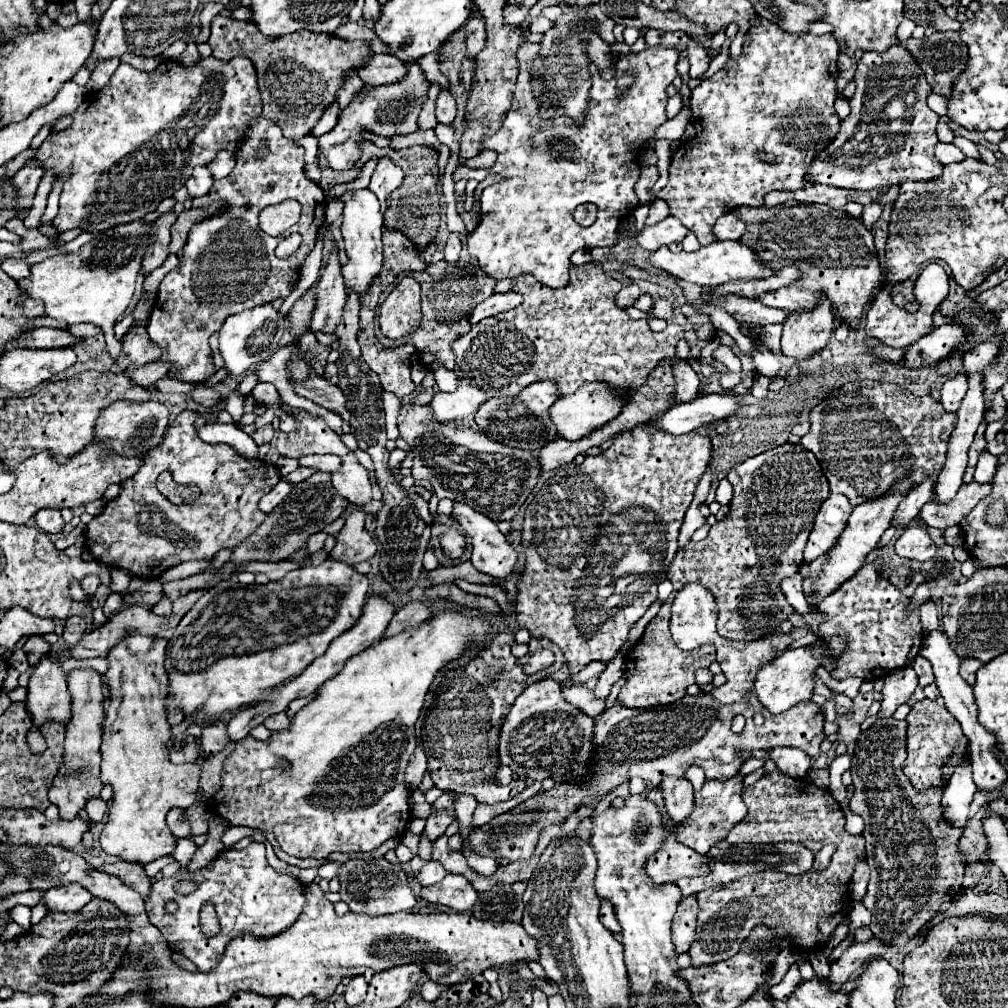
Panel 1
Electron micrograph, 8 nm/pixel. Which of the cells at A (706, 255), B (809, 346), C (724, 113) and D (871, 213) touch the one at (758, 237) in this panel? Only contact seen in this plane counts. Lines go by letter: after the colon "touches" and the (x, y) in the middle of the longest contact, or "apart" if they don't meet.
A: touches (755, 255)
B: touches (816, 304)
C: touches (745, 205)
D: touches (864, 224)

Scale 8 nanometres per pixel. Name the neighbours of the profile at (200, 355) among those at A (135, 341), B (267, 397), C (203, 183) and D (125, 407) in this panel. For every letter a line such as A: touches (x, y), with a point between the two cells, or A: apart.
A: touches (154, 342)
B: apart
C: touches (206, 192)
D: apart

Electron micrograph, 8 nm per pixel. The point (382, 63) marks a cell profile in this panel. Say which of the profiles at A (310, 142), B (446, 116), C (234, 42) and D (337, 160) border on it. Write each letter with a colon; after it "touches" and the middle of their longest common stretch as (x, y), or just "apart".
A: apart
B: apart
C: touches (366, 62)
D: touches (390, 82)

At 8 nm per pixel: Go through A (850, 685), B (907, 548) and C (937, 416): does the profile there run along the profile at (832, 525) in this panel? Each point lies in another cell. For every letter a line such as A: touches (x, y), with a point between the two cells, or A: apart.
A: apart
B: apart
C: touches (845, 496)

